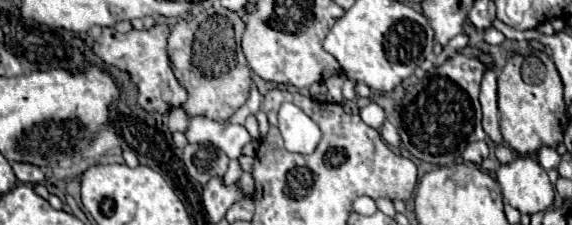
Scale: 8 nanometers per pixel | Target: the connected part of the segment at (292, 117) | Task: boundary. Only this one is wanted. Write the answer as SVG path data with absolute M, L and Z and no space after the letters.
M285 102L279 108L279 130L285 140L285 148L297 154L311 154L319 146L319 126L295 104Z

